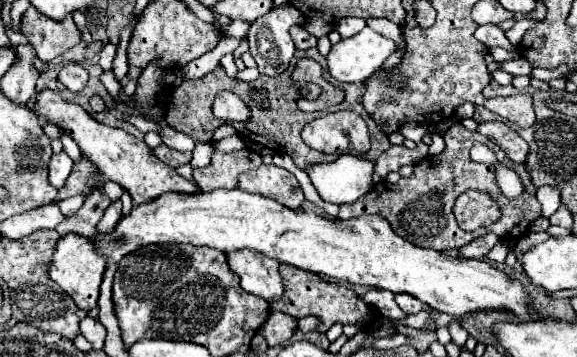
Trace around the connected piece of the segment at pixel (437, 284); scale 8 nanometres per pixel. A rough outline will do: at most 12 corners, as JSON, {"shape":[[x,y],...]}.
{"shape":[[240,189],[166,193],[94,241],[252,249],[450,315],[528,295],[484,261]]}

